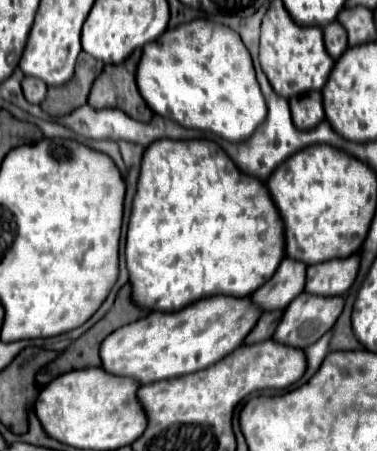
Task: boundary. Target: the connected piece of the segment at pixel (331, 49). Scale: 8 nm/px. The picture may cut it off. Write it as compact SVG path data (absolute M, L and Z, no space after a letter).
M333 21L323 29L323 39L325 39L325 49L333 59L339 59L339 55L347 49L347 35L345 29Z

